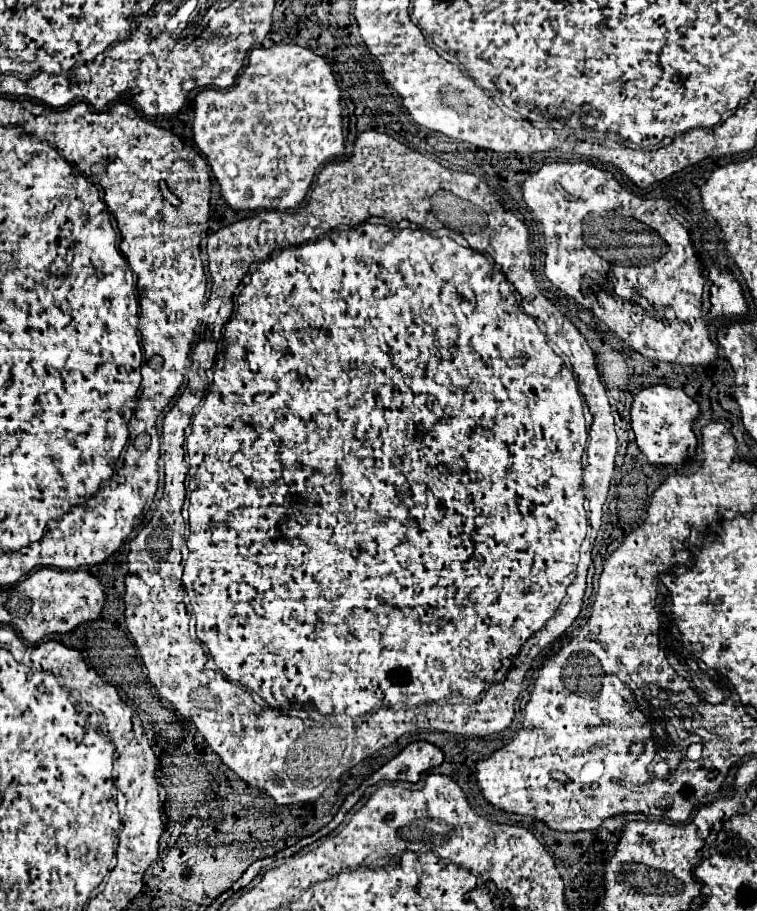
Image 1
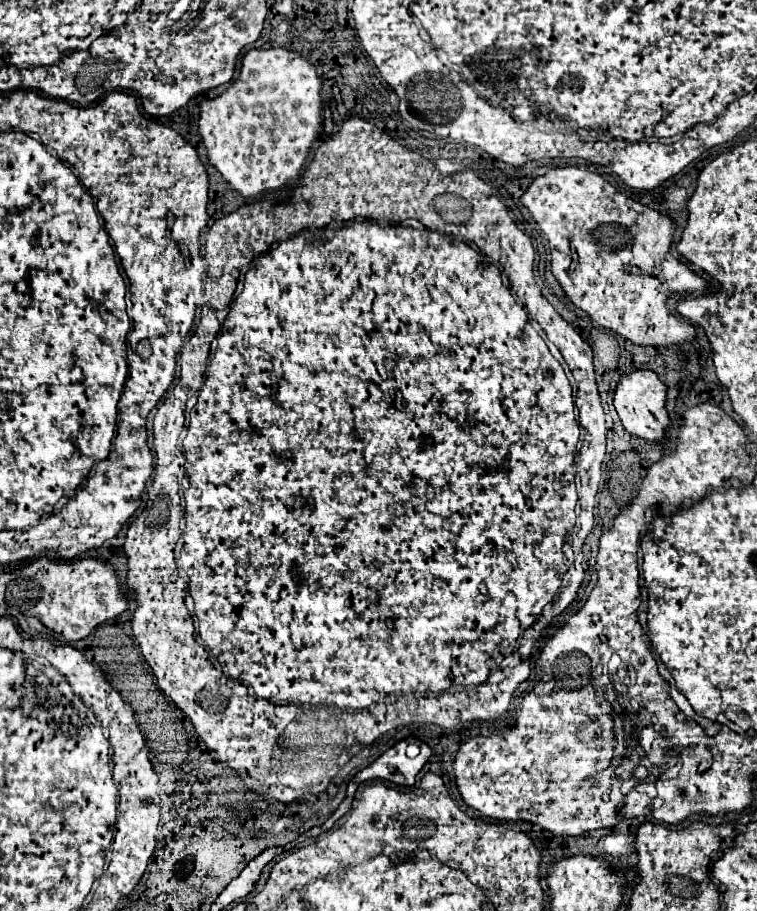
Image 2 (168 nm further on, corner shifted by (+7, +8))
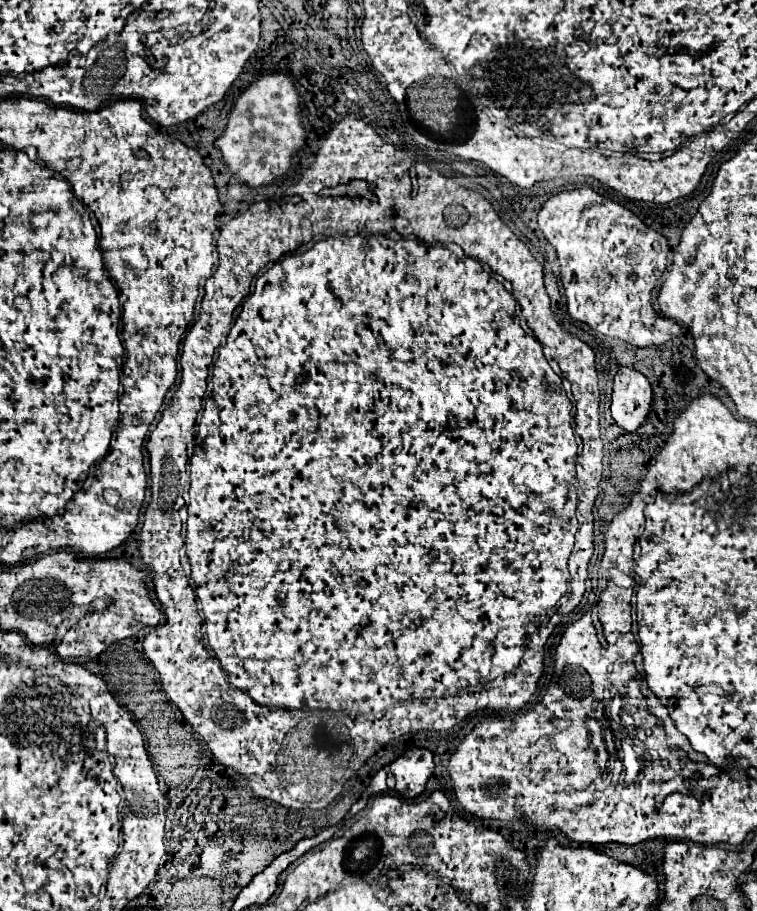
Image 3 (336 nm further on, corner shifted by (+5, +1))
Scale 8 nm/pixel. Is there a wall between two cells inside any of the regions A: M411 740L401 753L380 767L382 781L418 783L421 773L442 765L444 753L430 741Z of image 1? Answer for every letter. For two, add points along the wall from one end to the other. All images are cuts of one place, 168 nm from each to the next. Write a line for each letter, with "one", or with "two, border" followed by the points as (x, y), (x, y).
A: one

